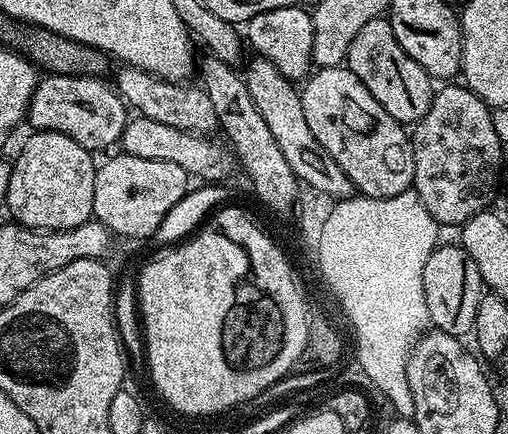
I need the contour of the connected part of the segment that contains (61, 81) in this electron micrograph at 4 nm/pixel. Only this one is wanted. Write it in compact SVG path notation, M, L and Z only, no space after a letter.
M53 73L45 76L36 86L36 94L32 96L32 103L28 106L27 124L32 124L31 128L36 131L70 135L70 139L74 139L74 143L86 147L89 151L108 149L115 141L117 144L123 138L124 128L128 126L130 109L124 98L116 92L109 82L107 85L106 82L100 80L104 79L96 75L77 75L74 73Z

